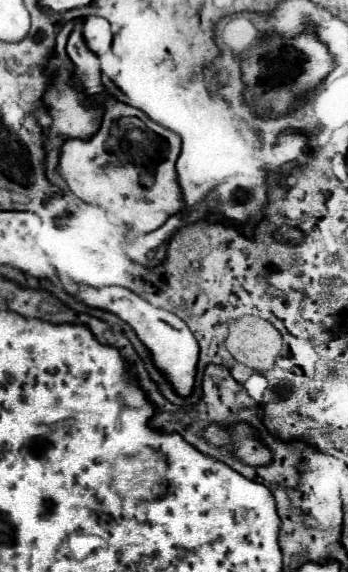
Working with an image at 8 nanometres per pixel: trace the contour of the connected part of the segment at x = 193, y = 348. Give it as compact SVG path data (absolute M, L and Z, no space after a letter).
M65 283L65 289L75 295L77 299L81 299L83 303L91 305L91 307L99 307L105 311L115 313L117 317L121 317L125 323L129 323L137 337L145 343L145 347L153 353L153 361L155 365L167 375L167 379L173 383L175 391L179 395L189 395L193 389L193 381L195 381L195 373L197 373L197 357L199 357L199 345L195 341L192 332L187 327L185 321L181 321L177 315L167 313L163 309L153 307L151 303L147 303L145 299L141 299L139 295L135 295L133 291L125 289L125 287L103 287L103 289L93 289L93 287L77 287L75 283Z

